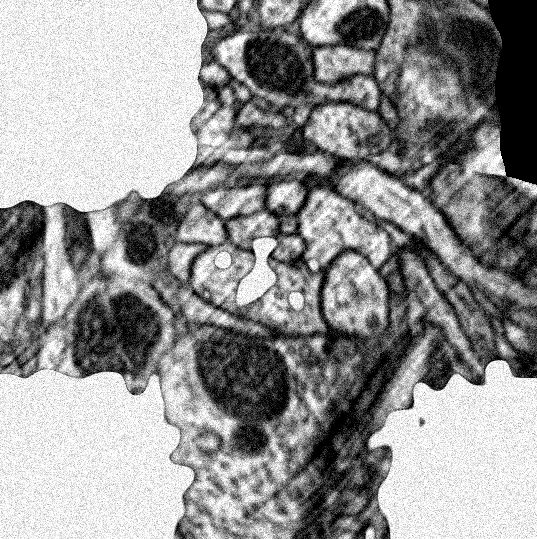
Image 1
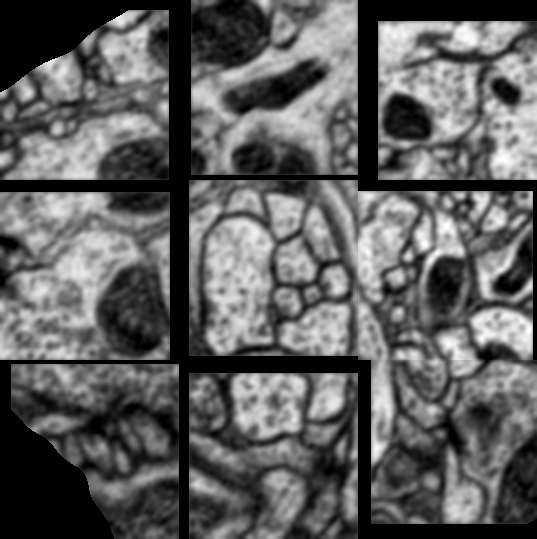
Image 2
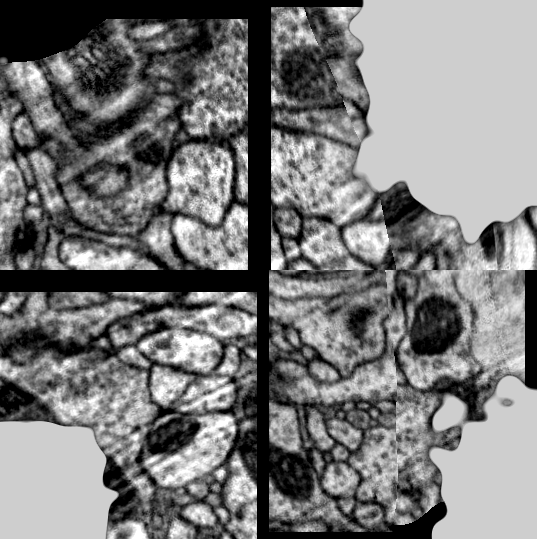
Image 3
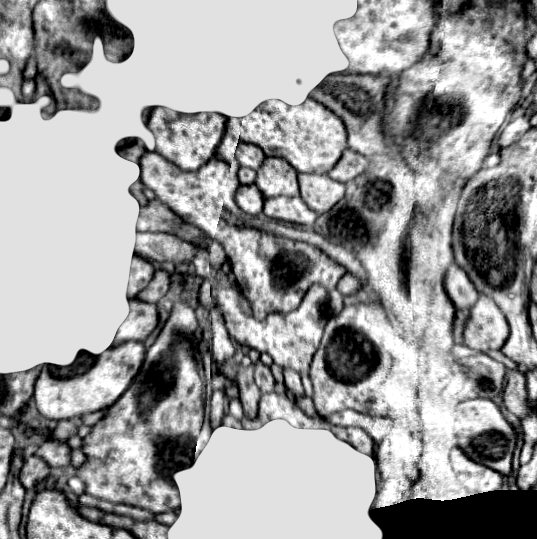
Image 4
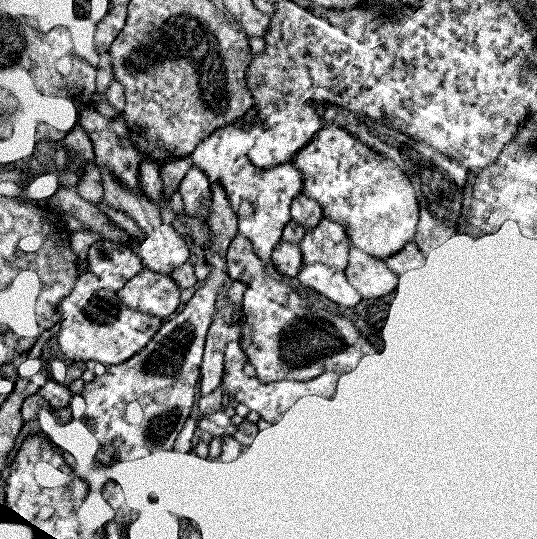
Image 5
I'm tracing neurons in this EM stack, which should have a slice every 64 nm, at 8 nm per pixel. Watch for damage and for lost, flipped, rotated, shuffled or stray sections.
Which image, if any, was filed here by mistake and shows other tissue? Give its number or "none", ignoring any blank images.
none

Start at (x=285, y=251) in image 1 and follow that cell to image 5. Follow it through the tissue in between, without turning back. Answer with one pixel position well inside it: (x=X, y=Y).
(x=308, y=213)

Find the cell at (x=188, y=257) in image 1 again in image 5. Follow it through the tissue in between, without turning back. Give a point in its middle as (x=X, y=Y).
(x=409, y=263)

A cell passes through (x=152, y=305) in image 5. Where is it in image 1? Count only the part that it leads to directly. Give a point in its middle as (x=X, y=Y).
(x=331, y=64)

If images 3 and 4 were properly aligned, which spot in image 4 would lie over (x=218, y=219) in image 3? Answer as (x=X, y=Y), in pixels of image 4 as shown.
(x=191, y=168)

